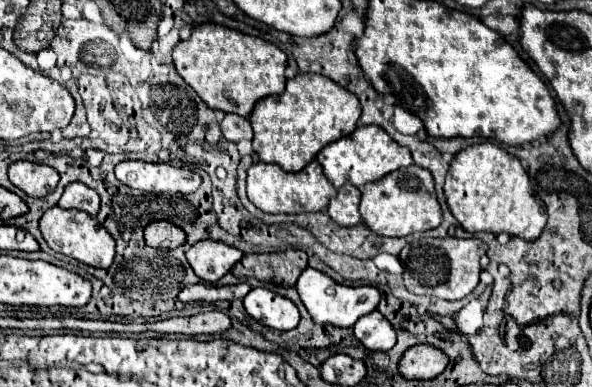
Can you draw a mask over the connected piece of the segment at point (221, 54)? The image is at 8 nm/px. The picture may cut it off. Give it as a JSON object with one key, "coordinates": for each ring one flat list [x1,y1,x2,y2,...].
{"coordinates":[[220,24,196,26,188,40,176,44,172,58,176,72,194,88,208,108,238,116,250,116,258,100,282,94,286,84,284,70,288,58,278,46]]}

